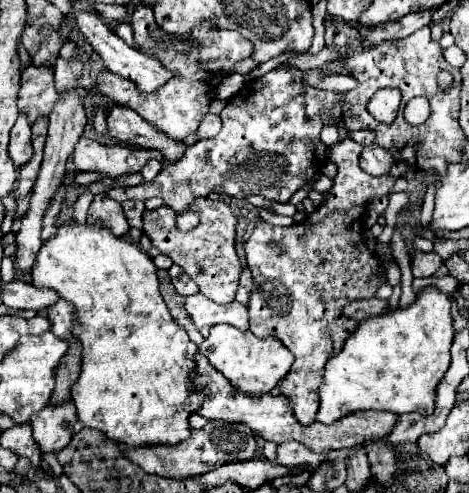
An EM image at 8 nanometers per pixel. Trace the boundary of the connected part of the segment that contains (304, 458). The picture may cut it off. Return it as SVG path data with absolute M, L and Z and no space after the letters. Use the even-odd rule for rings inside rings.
M289 440L289 442L283 442L283 444L277 446L275 460L277 460L277 464L283 464L283 466L303 466L303 464L307 464L307 466L313 468L313 466L325 462L327 456L315 454L309 448L305 448L303 444ZM315 460L319 460L319 462L315 462Z

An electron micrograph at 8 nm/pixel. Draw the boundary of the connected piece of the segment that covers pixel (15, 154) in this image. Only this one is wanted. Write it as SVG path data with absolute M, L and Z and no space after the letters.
M19 114L13 130L11 130L11 142L9 142L9 156L15 164L15 168L19 168L21 164L25 164L33 154L31 148L31 124L27 120L25 114Z

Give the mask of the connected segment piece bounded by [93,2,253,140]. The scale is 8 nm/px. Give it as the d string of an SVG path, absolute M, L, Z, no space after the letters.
M137 4L129 16L131 28L133 28L133 40L135 40L135 48L139 52L143 52L145 56L157 58L161 60L163 68L173 72L173 78L169 78L161 88L157 88L155 92L141 92L137 88L135 82L125 80L109 70L99 72L97 82L95 82L95 92L99 96L103 96L107 102L105 106L125 106L135 110L137 114L141 114L145 120L149 120L151 124L157 124L157 128L161 128L165 134L177 138L177 140L191 140L197 134L197 128L201 124L201 118L209 112L209 104L213 100L213 90L221 84L223 78L227 78L229 74L233 74L233 66L249 56L253 56L253 44L243 38L239 32L233 30L221 30L211 26L201 26L195 28L191 32L191 40L179 38L185 46L189 46L189 52L179 52L179 48L175 46L173 40L163 40L163 50L155 52L155 40L151 36L151 32L159 30L155 18L153 18L153 10L147 4Z

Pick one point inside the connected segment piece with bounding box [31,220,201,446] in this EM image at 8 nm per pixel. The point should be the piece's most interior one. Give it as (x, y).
(135, 386)

